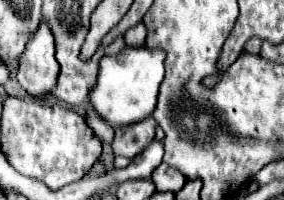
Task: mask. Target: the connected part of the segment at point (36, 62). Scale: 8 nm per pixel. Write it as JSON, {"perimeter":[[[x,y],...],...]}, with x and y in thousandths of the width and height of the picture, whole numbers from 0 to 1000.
{"perimeter":[[[148,105],[120,185],[99,205],[92,255],[70,275],[63,405],[120,485],[183,465],[197,435],[211,325],[190,285],[190,175]]]}

